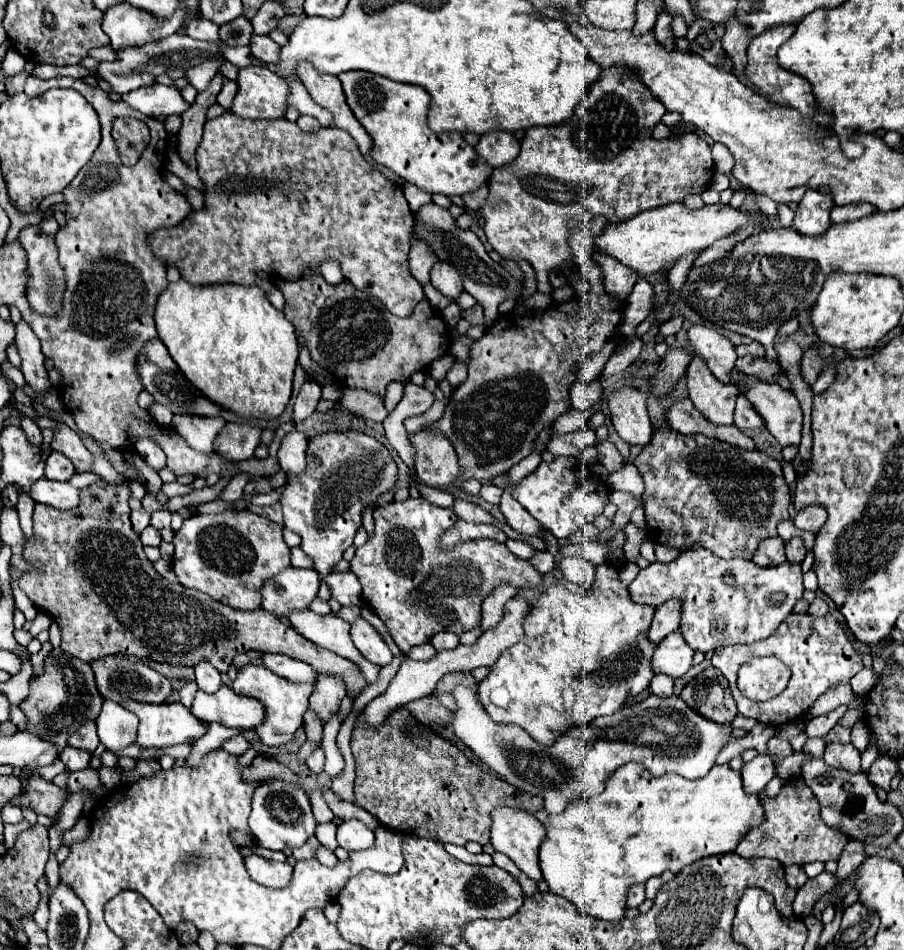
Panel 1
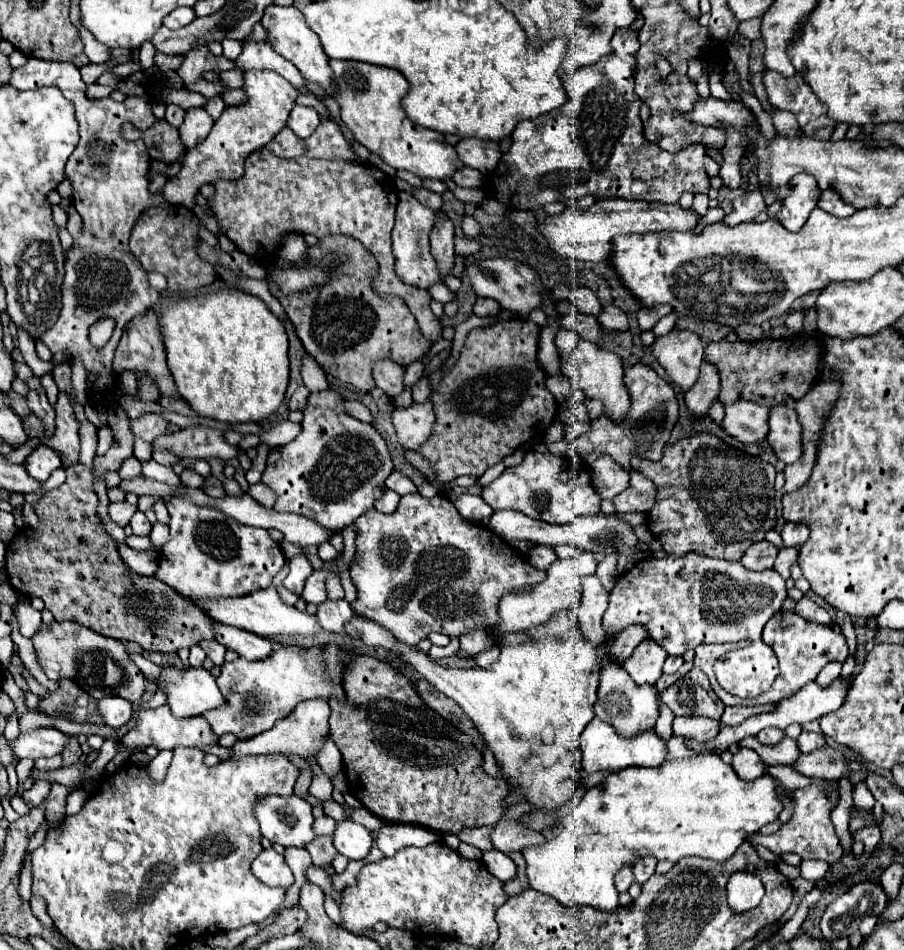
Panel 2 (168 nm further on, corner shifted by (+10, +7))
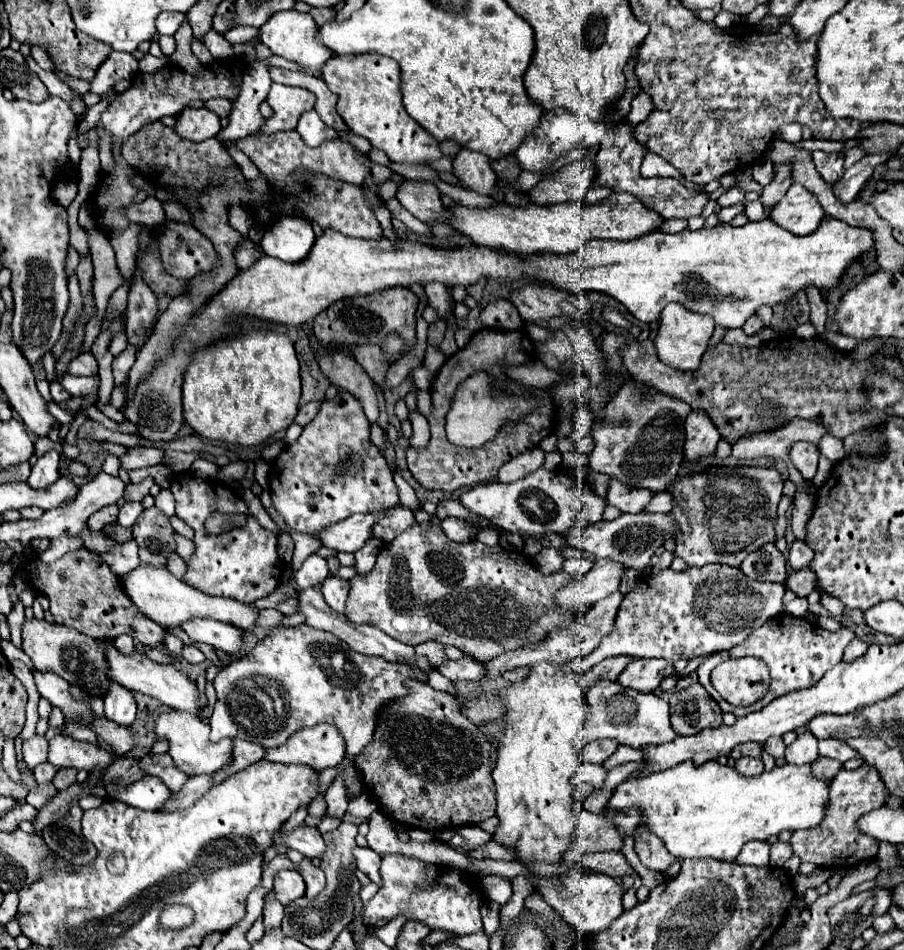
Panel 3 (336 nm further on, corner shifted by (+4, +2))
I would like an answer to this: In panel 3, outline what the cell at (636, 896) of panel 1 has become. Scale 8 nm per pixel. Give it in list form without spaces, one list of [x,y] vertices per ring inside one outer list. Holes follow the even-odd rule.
[[[585,853],[581,855],[579,859],[587,869],[593,869],[593,871],[603,871],[605,875],[609,877],[633,877],[634,885],[637,885],[635,889],[638,889],[641,885],[641,877],[633,871],[633,867],[625,861],[625,857],[621,853]]]

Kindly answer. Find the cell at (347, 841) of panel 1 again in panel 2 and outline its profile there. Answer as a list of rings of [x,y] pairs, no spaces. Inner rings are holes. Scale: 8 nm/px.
[[[341,820],[337,822],[337,828],[333,832],[333,844],[339,854],[347,856],[349,860],[363,860],[371,850],[371,832],[353,820]]]

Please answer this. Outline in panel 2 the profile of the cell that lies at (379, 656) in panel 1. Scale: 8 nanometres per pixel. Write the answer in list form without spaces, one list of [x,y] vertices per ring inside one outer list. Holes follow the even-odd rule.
[[[325,600],[323,604],[319,604],[317,618],[319,622],[323,622],[325,630],[347,636],[345,624],[349,624],[355,618],[355,612],[347,600],[337,600],[337,602]]]

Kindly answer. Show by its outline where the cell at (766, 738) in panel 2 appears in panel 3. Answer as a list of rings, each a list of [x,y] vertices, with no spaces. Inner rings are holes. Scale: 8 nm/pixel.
[[[773,737],[769,741],[765,741],[765,751],[771,755],[771,757],[783,757],[783,751],[785,751],[785,743],[781,737]]]

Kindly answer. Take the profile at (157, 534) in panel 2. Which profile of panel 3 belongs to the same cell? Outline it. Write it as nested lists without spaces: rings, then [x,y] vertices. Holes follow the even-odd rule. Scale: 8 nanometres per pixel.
[[[171,555],[169,563],[167,563],[167,569],[169,569],[179,581],[185,583],[185,563],[183,563],[183,559],[181,559],[179,555]]]

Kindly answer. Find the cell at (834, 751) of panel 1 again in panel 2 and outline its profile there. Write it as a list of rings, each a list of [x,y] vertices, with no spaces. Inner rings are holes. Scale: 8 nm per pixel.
[[[801,732],[801,736],[797,738],[797,744],[799,744],[799,750],[803,754],[815,752],[815,750],[821,750],[827,746],[825,738],[821,734],[815,734],[815,732]]]

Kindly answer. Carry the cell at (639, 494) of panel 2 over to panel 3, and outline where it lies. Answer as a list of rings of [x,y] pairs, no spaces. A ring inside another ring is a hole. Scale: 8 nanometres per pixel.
[[[663,491],[663,493],[657,493],[653,497],[653,503],[649,503],[649,507],[645,511],[653,511],[653,513],[669,513],[675,505],[675,499],[673,495],[669,495],[669,491]]]

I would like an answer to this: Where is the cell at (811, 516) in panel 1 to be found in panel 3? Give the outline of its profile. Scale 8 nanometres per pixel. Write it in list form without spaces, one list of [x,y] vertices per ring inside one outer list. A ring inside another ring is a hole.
[[[793,541],[789,547],[789,565],[795,571],[799,571],[807,569],[811,561],[813,561],[813,551],[809,549],[809,545],[805,541]]]

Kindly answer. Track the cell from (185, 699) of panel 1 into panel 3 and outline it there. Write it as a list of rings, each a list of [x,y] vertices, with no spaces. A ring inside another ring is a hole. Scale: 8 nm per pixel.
[[[119,635],[115,639],[115,647],[125,653],[125,655],[131,655],[135,651],[135,643],[133,643],[133,637],[131,635]]]

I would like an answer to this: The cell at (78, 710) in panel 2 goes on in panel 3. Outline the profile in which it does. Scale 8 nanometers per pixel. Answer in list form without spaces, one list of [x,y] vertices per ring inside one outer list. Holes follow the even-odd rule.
[[[95,717],[95,721],[91,723],[91,727],[97,731],[97,735],[101,739],[105,739],[113,751],[121,757],[121,755],[127,755],[133,745],[135,745],[135,739],[133,739],[133,733],[129,727],[123,727],[123,725],[117,725],[105,717]]]

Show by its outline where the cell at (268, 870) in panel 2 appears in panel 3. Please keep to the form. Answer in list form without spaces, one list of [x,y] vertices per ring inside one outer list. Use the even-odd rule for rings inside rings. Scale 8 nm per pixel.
[[[287,869],[287,871],[279,871],[277,877],[275,877],[275,897],[287,905],[291,903],[293,899],[299,899],[305,895],[305,881],[301,877],[301,873],[293,871],[293,869]]]

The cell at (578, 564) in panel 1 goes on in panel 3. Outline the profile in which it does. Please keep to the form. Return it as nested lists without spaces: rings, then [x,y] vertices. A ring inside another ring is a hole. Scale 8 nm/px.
[[[605,681],[595,683],[587,697],[589,705],[587,721],[581,727],[575,743],[577,743],[577,755],[581,759],[583,747],[595,739],[617,739],[621,745],[631,745],[635,749],[641,749],[643,745],[659,745],[667,743],[669,739],[675,739],[673,727],[669,727],[669,703],[653,693],[639,693],[633,689],[623,691],[623,687],[617,681]]]

